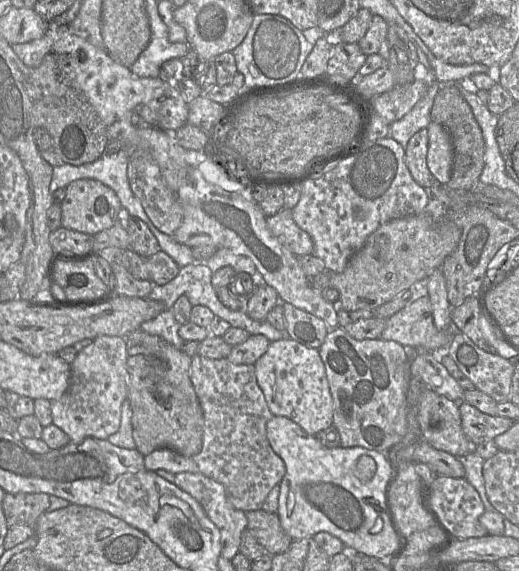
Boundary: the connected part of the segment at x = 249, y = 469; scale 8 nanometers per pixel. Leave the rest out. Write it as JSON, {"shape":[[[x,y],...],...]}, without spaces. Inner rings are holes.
{"shape":[[[195,354],[190,379],[204,414],[201,451],[191,457],[169,448],[159,448],[144,457],[145,468],[201,473],[224,486],[232,506],[244,512],[259,510],[271,489],[285,475],[284,461],[273,451],[266,434],[266,424],[274,416],[260,389],[254,365],[234,364],[228,358],[210,359]]]}

